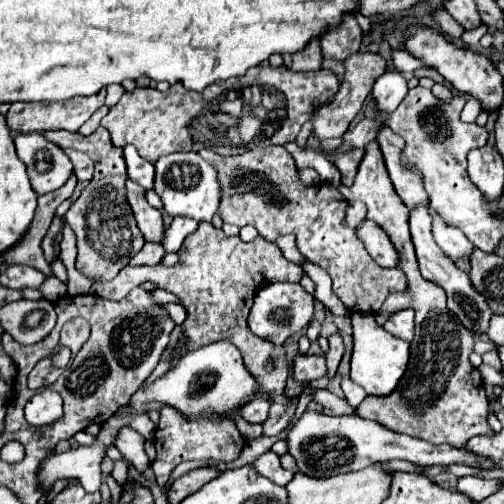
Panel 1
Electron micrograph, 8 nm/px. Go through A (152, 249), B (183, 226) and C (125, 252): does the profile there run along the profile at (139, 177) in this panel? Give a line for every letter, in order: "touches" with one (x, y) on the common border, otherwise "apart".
A: apart
B: apart
C: touches (125, 162)

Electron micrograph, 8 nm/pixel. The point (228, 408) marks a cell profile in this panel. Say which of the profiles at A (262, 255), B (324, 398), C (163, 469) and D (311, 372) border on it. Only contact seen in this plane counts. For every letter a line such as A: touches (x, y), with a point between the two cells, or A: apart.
A: touches (242, 360)
B: apart
C: touches (207, 419)
D: apart

